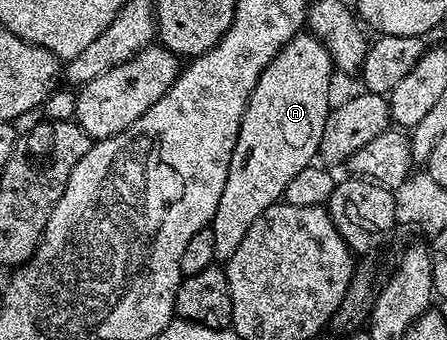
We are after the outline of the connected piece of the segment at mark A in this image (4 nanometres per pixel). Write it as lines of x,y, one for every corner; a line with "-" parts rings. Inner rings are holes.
310,33
294,35
265,65
249,97
245,117
241,117
237,145
229,161
229,177
225,177
225,190
209,224
216,260
233,257
245,233
249,233
249,225
284,198
286,186
301,169
316,162
325,121
333,106
331,75
329,53
323,42

